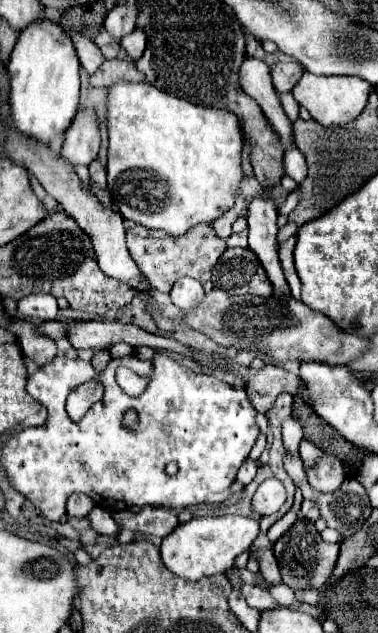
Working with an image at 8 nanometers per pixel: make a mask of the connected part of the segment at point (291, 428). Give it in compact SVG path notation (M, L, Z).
M288 416L282 422L282 436L284 436L284 446L286 446L286 454L294 456L298 454L298 446L302 442L302 426L294 416Z

